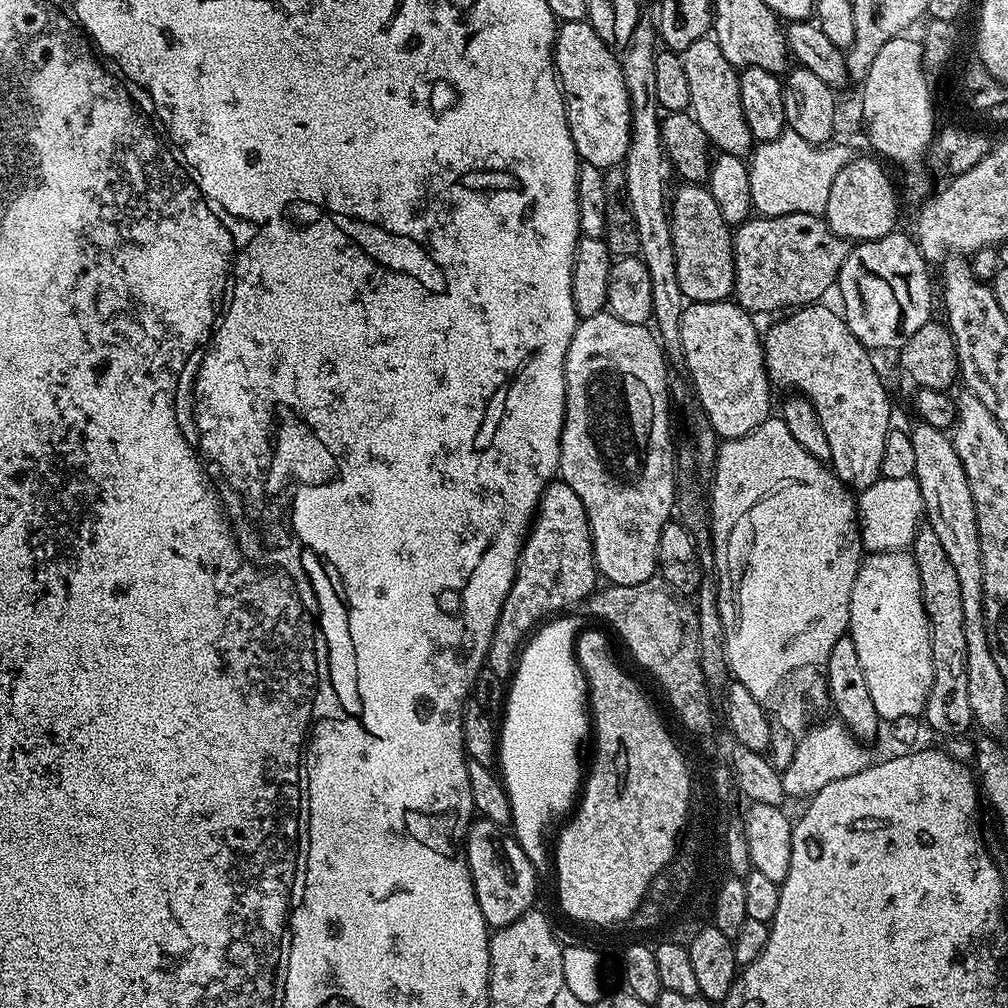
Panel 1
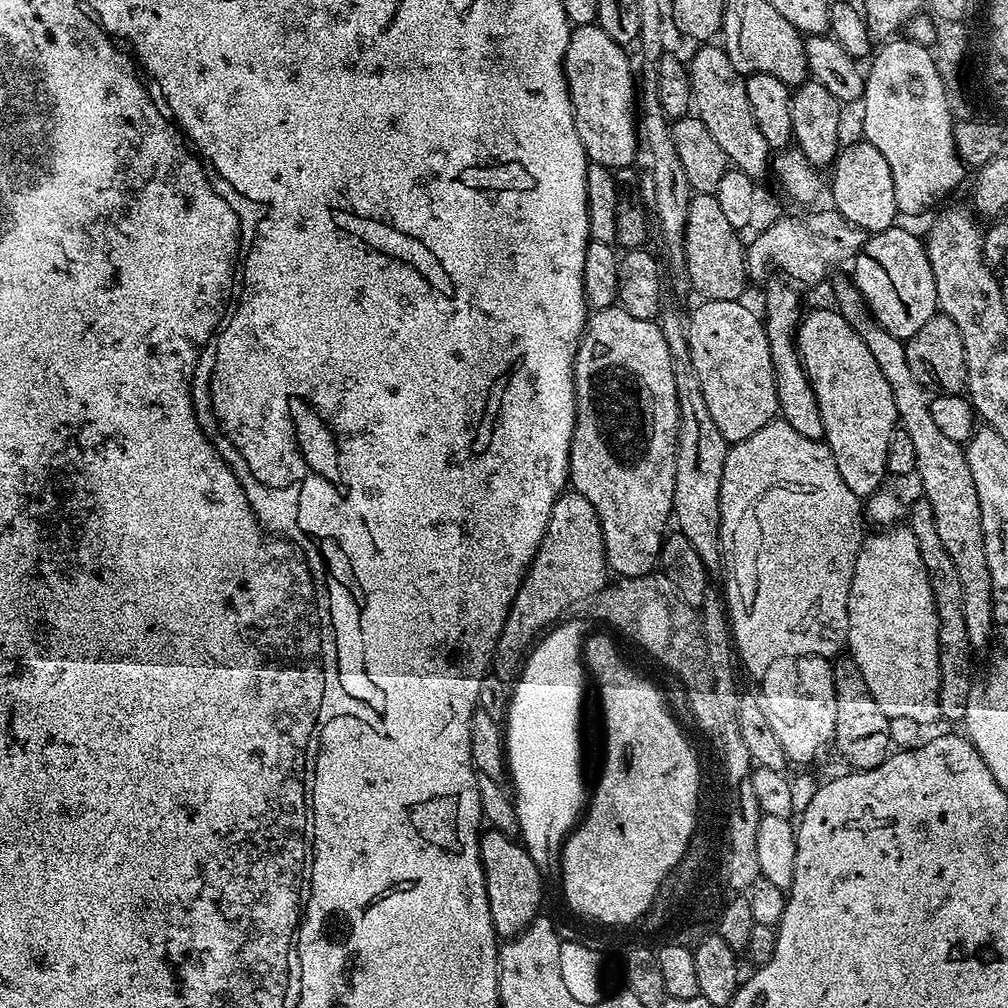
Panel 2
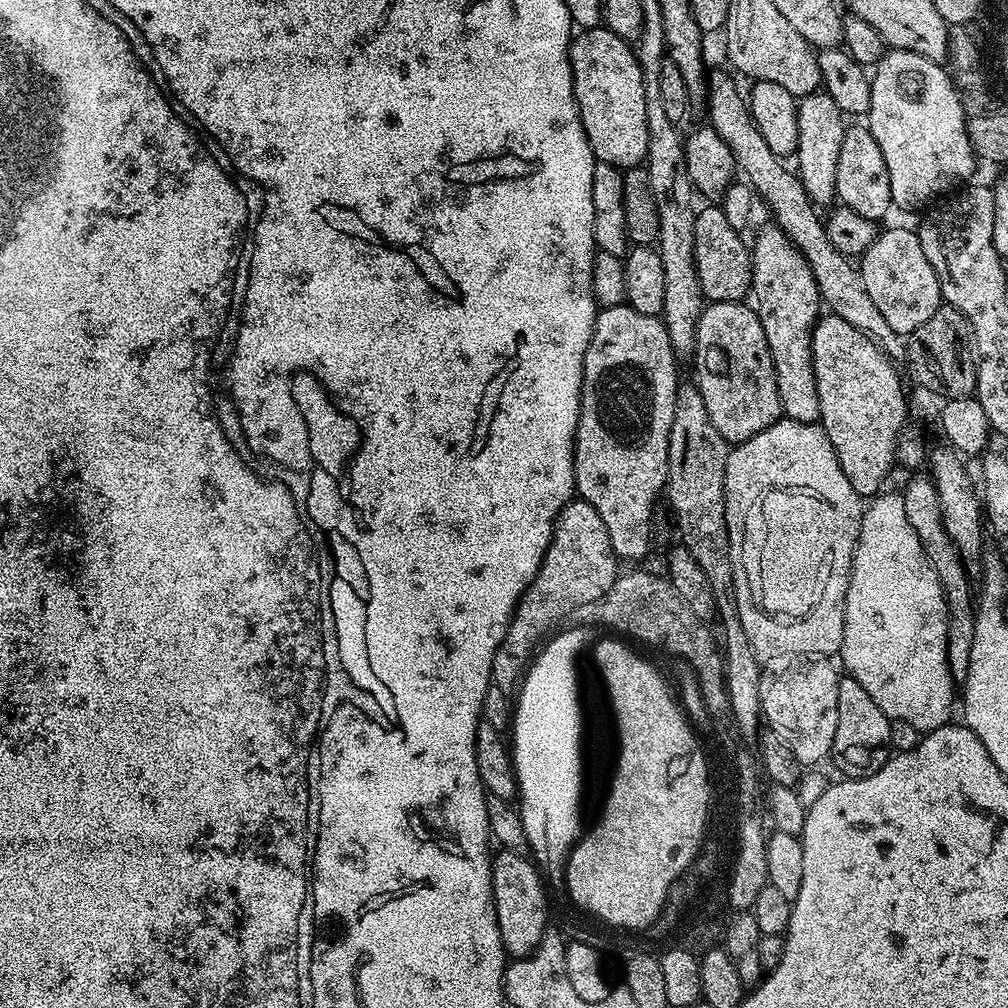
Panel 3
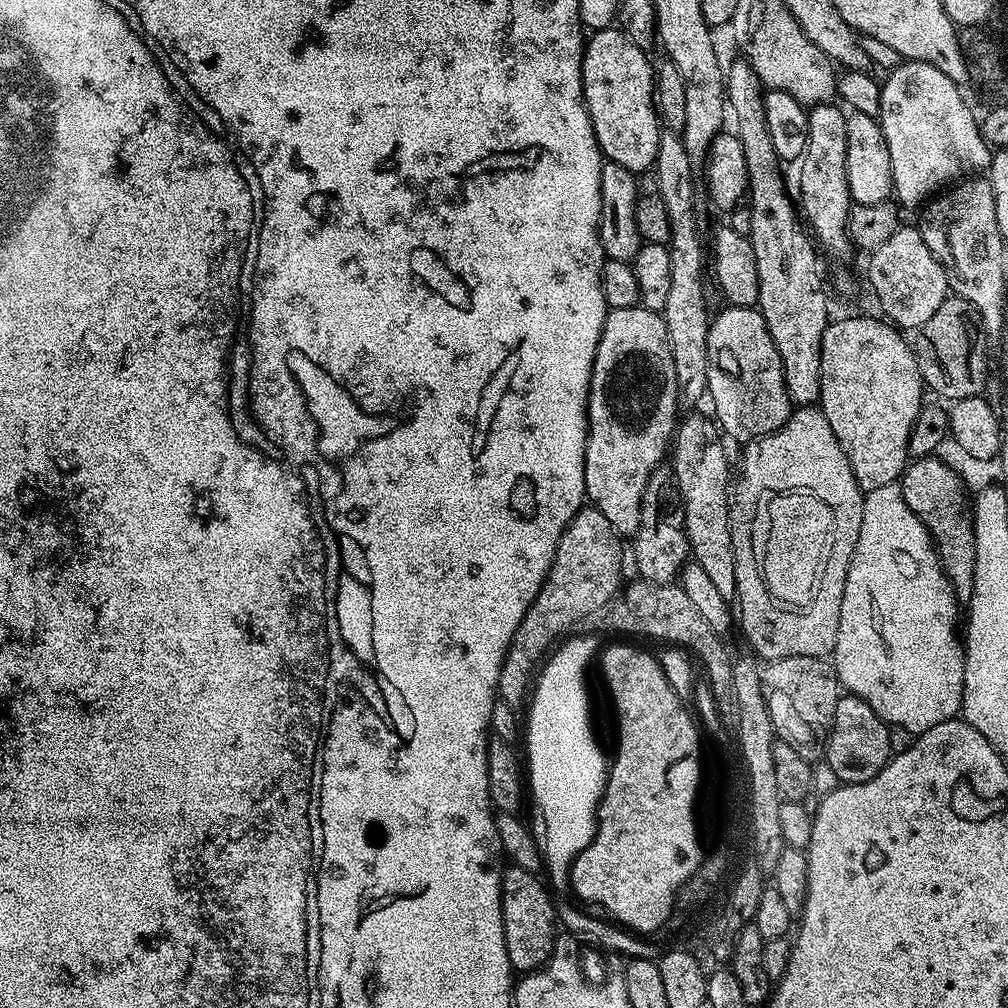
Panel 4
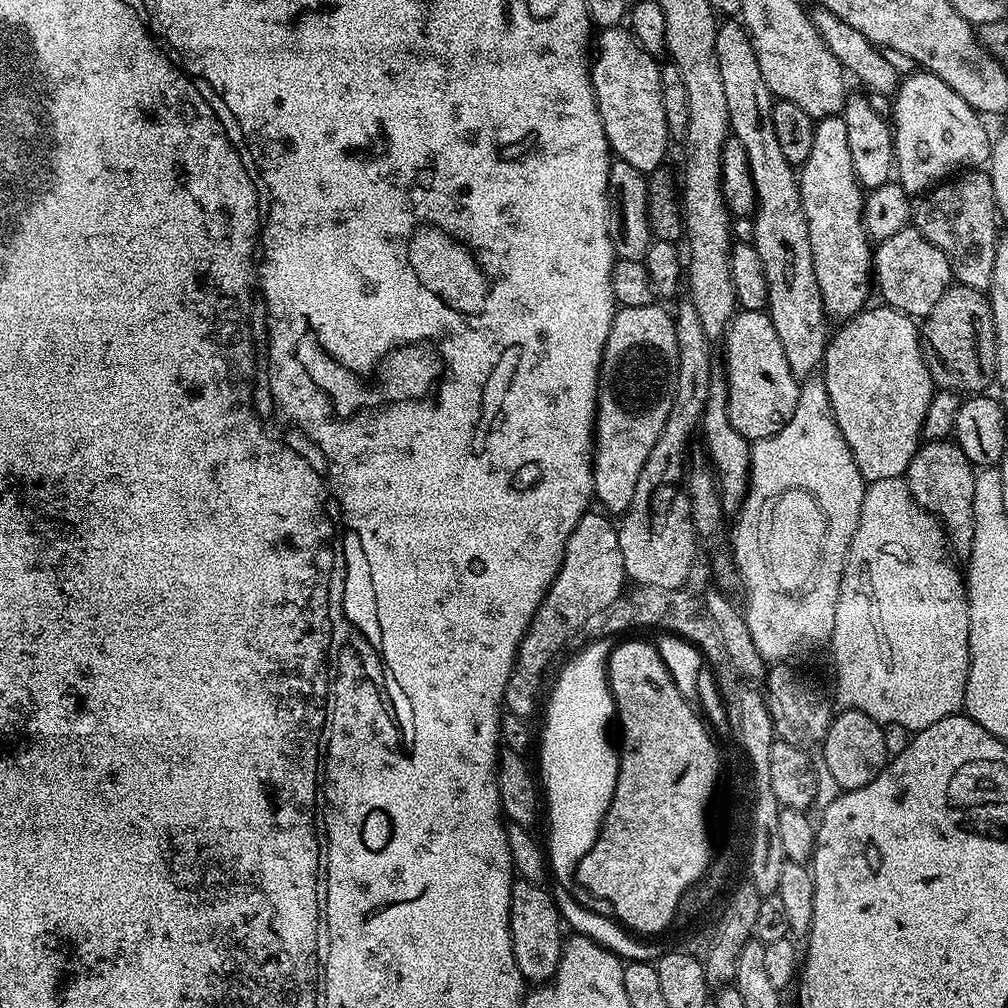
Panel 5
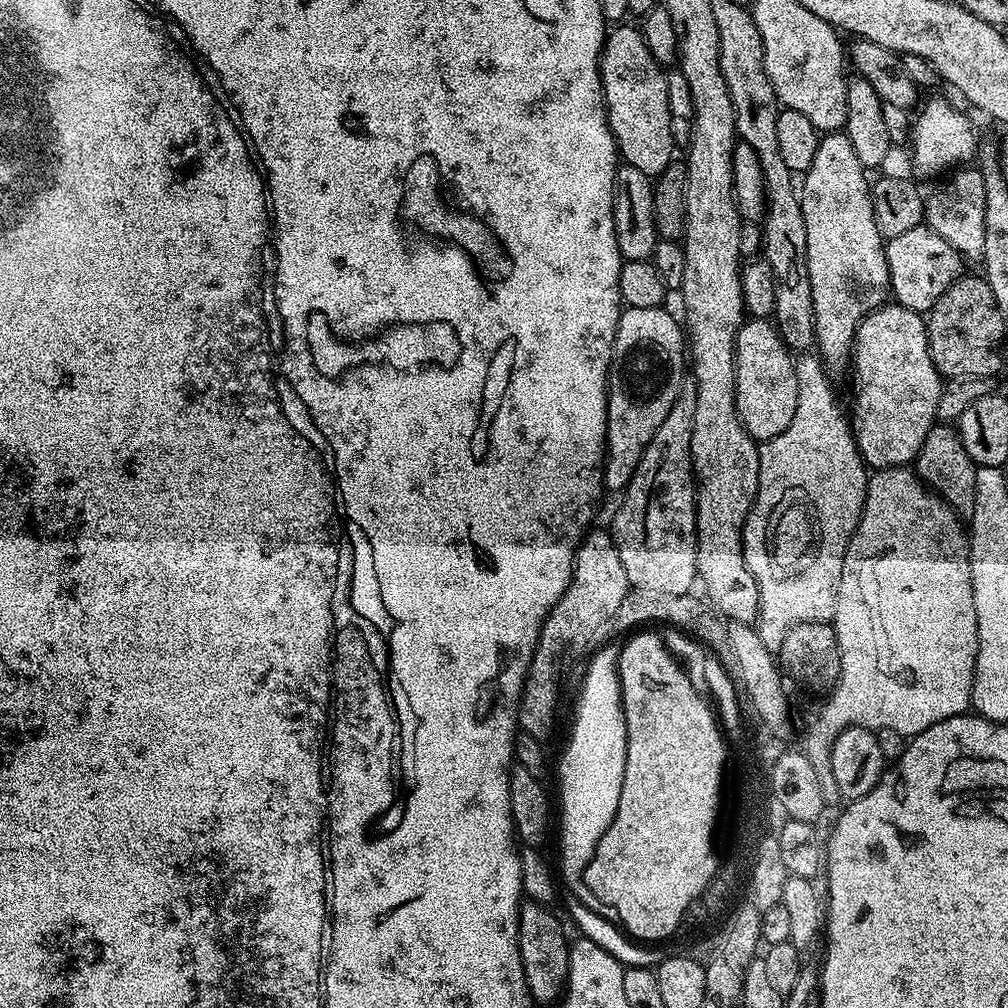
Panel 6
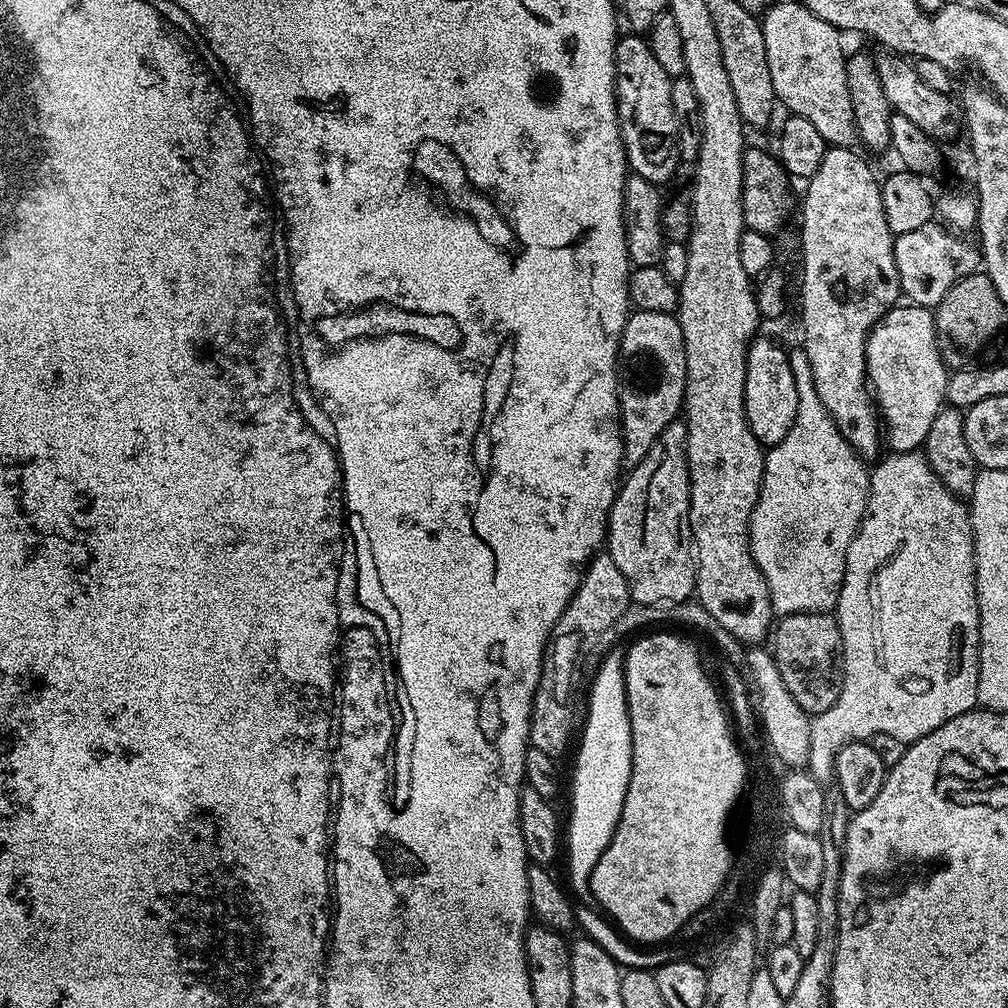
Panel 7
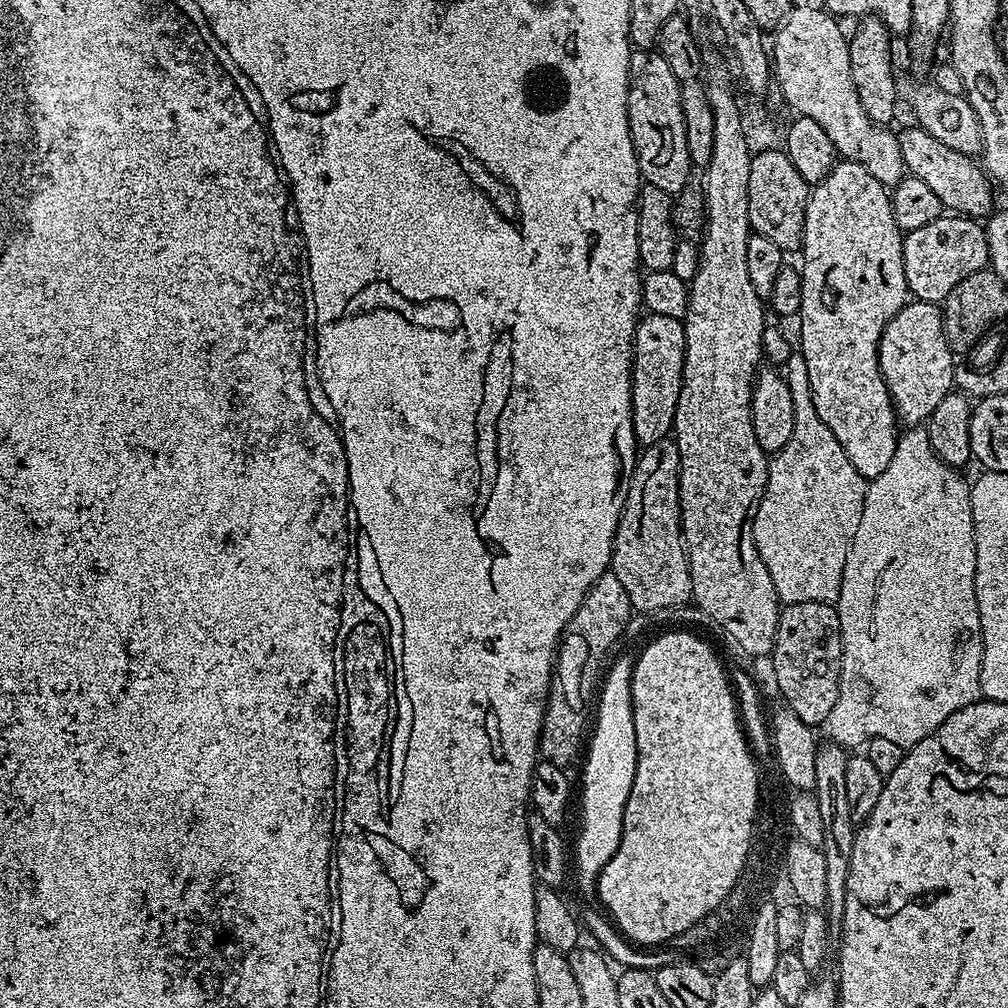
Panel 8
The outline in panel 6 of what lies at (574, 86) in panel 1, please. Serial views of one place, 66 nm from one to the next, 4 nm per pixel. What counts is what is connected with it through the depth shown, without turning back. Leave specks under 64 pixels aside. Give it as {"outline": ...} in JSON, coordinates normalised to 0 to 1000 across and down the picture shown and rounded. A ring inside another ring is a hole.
{"outline":[[[615,22],[611,28],[599,38],[599,48],[595,51],[595,80],[599,86],[599,103],[603,106],[603,124],[607,136],[611,138],[613,155],[625,165],[633,165],[637,173],[650,177],[663,168],[668,162],[669,144],[665,133],[665,101],[661,101],[661,81],[663,76],[660,68],[645,54],[645,46],[641,46],[638,31],[634,27],[626,28],[623,22]]]}

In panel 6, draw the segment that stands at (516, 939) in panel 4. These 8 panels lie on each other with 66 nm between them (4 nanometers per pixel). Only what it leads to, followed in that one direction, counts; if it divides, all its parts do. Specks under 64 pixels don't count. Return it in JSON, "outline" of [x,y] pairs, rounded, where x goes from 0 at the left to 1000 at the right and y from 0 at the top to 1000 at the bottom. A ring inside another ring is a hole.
{"outline":[[[520,895],[514,911],[514,946],[518,950],[518,966],[522,970],[524,986],[533,997],[551,997],[560,987],[560,977],[563,975],[565,933],[560,930],[560,921],[546,902],[539,896]]]}

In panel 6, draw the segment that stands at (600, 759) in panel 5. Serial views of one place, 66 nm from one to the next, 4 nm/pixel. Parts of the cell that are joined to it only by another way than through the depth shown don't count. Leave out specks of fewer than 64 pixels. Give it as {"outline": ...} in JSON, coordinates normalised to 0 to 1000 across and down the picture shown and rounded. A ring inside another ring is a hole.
{"outline":[[[614,638],[603,639],[588,649],[579,667],[575,691],[571,694],[567,727],[556,750],[556,857],[560,861],[577,863],[583,858],[593,835],[609,812],[609,804],[613,804],[613,792],[617,788],[617,772],[621,764],[621,716],[619,701],[615,698],[615,644]]]}

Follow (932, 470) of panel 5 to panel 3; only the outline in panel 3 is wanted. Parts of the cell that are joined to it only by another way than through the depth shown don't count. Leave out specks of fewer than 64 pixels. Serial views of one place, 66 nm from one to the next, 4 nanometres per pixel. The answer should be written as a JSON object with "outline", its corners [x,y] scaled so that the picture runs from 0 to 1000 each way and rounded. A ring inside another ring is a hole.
{"outline":[[[909,470],[906,472],[909,473],[898,484],[895,484],[897,501],[899,502],[899,514],[903,518],[903,522],[907,522],[907,530],[911,530],[911,538],[915,538],[915,546],[919,550],[919,554],[923,558],[927,569],[931,571],[931,577],[935,579],[938,601],[940,602],[940,636],[938,637],[940,660],[942,661],[942,669],[945,676],[955,677],[962,661],[962,641],[966,641],[966,617],[968,616],[966,610],[966,583],[965,580],[964,583],[960,580],[962,572],[959,565],[956,564],[956,556],[950,550],[946,538],[942,538],[942,530],[938,530],[938,526],[937,525],[935,502],[931,498],[931,486],[927,482],[924,471]]]}

